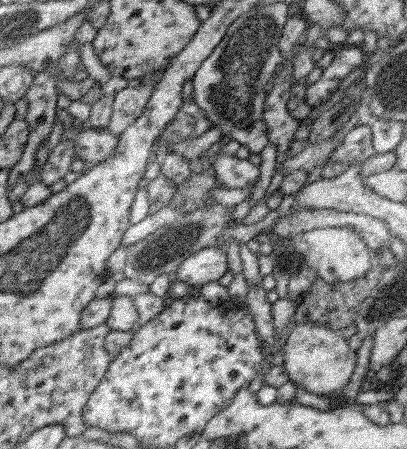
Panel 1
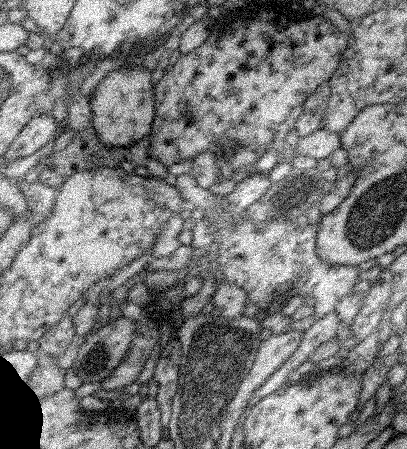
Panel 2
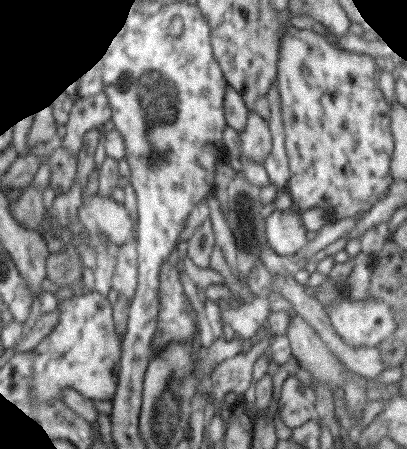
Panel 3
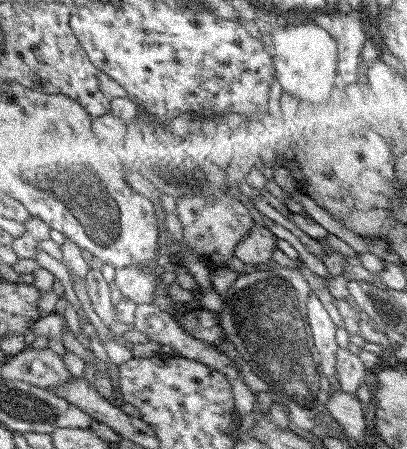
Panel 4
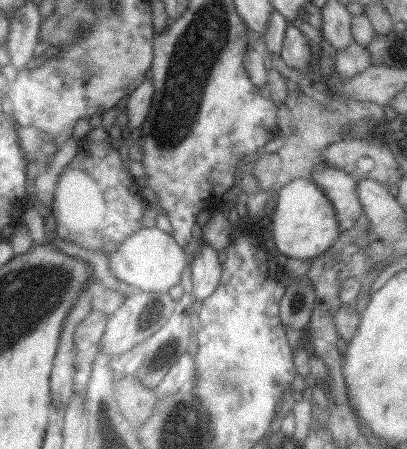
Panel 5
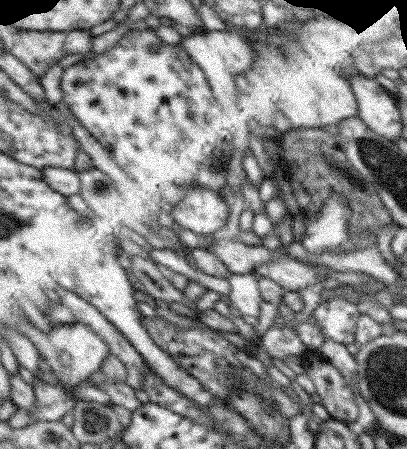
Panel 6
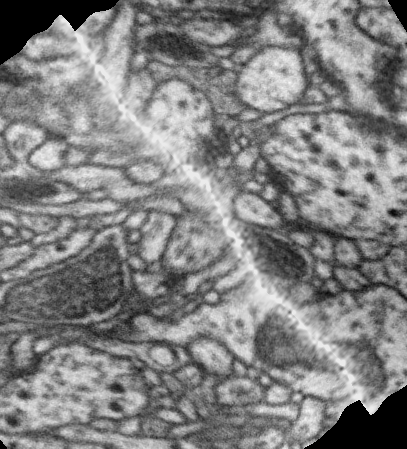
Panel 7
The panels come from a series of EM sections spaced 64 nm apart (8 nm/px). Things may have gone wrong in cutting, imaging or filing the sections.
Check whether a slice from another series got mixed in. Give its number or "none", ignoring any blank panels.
5

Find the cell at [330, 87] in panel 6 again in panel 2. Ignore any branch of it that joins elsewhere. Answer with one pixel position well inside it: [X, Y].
[122, 106]

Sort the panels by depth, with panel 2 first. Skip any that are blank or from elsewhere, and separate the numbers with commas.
2, 4, 7, 1, 3, 6

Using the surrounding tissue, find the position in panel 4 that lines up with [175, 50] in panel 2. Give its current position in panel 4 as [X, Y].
[242, 17]

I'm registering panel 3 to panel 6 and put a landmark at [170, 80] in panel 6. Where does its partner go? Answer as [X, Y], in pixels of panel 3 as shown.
[366, 126]

